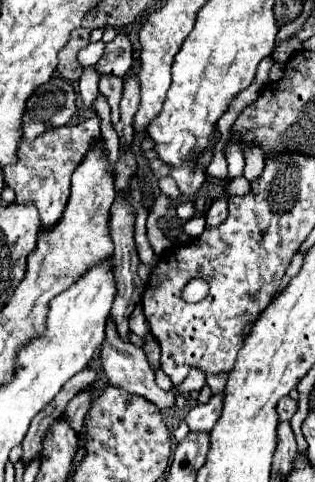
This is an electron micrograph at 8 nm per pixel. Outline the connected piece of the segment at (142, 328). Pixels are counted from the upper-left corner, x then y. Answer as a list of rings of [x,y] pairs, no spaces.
[[[140,303],[136,305],[136,309],[134,309],[134,313],[132,313],[132,317],[130,317],[130,331],[132,333],[136,333],[136,335],[146,335],[146,333],[150,333],[148,331],[148,323],[146,323],[146,319],[144,319],[144,313],[142,313],[142,309],[140,309]]]

